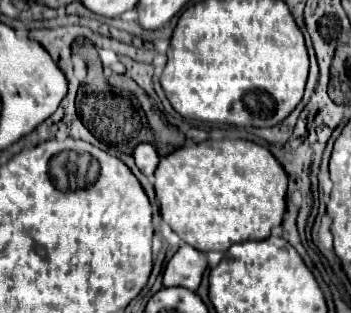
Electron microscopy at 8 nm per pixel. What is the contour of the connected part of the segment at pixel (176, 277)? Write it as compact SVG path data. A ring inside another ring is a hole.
M181 244L175 256L167 262L167 272L163 274L163 286L183 286L197 290L207 268L207 256L197 252L189 244Z

